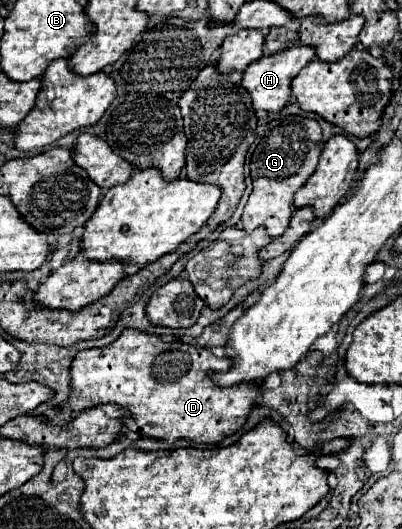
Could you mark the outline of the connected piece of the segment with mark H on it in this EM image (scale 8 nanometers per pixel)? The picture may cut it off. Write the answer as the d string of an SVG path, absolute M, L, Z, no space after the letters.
M296 46L296 48L288 48L288 52L280 52L278 56L262 56L260 60L252 62L244 74L242 74L242 86L248 90L250 98L252 98L252 106L254 110L266 110L266 112L280 112L288 98L290 98L290 82L292 78L304 68L308 66L308 62L312 62L316 56L314 48L308 46Z

